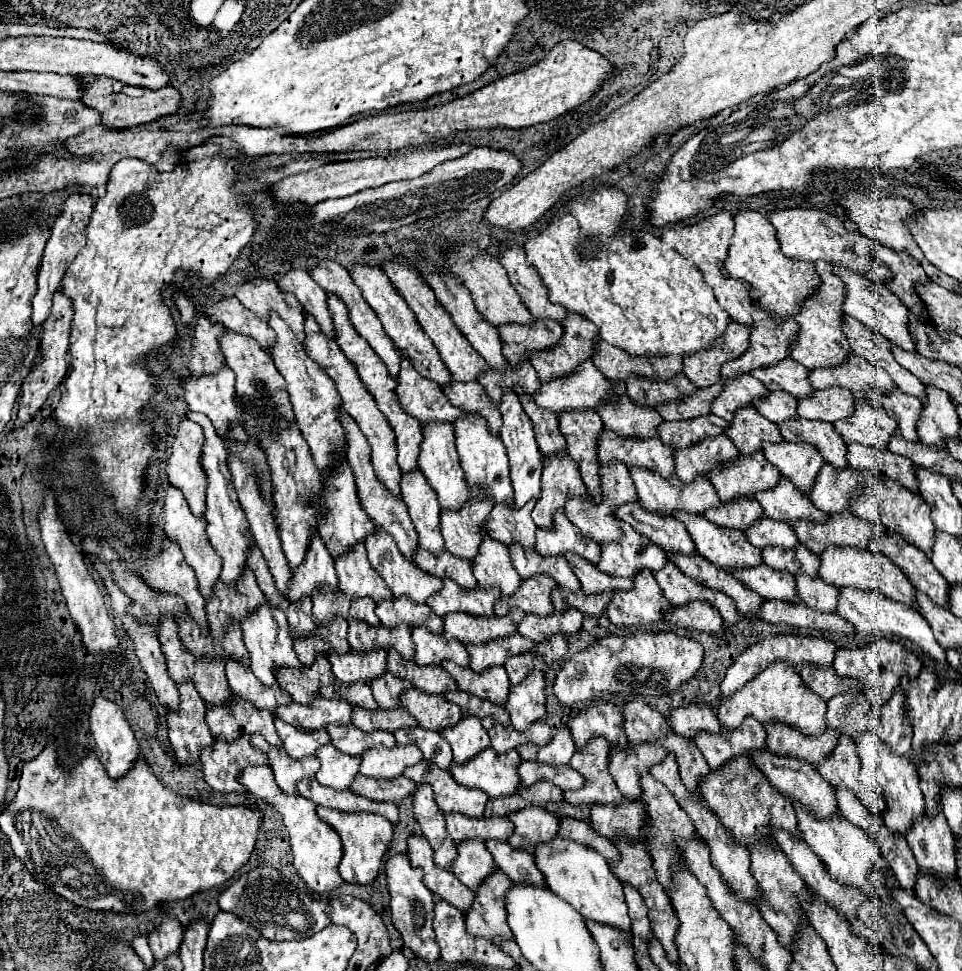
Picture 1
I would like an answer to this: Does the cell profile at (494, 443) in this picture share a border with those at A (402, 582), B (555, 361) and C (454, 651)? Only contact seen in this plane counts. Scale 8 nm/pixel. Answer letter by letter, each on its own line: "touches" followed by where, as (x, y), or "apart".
A: apart
B: apart
C: apart

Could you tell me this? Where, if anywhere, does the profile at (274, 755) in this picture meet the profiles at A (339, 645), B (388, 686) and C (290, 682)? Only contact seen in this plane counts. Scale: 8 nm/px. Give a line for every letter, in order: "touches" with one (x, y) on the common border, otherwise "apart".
A: apart
B: apart
C: apart

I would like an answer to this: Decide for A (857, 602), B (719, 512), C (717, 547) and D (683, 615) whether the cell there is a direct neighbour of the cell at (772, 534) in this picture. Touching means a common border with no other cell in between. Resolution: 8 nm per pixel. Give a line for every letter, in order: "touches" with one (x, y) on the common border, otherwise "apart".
A: apart
B: touches (753, 522)
C: touches (750, 543)
D: apart

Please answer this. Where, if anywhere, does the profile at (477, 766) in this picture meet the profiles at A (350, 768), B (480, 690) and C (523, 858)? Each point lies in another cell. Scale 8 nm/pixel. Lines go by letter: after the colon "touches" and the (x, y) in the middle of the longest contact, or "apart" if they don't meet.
A: apart
B: apart
C: apart

